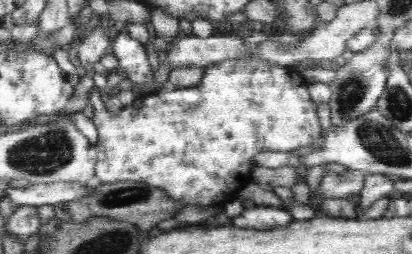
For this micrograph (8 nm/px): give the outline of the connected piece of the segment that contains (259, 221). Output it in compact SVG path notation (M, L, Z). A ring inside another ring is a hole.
M256 205L247 210L244 209L239 216L235 216L231 220L237 228L265 230L287 226L294 219L283 206Z

